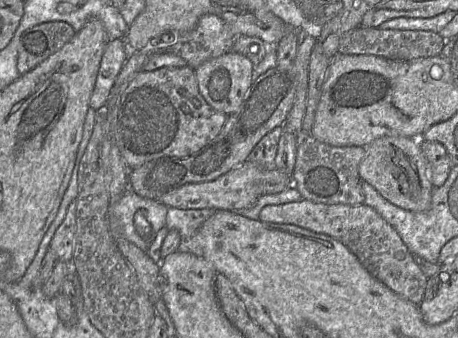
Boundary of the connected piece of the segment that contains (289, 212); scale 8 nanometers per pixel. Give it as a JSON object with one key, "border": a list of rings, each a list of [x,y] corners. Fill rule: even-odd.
{"border":[[[302,198],[295,202],[266,205],[259,218],[263,222],[293,224],[329,235],[347,246],[361,264],[393,292],[416,305],[424,299],[428,278],[394,227],[364,203],[324,204]]]}

